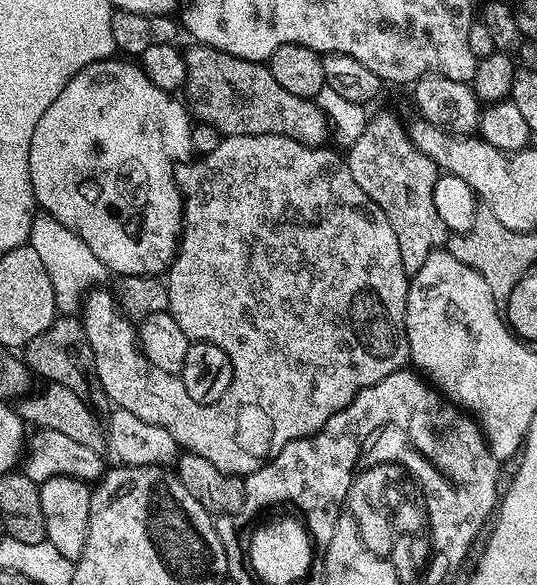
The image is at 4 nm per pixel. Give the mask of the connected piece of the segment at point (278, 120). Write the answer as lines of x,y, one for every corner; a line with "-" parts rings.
191,44
191,47
186,47
185,57
187,60
187,85
185,87
186,105
189,107
190,113
194,115
196,119
200,118
203,122
208,122
215,130
220,130
222,137
231,137
233,135
281,135
289,136
290,139
297,140
298,142
305,143
307,146
319,146
322,145
326,139
325,136
329,134
329,123
326,119
325,113
320,109
318,103
312,99
293,96
291,92
287,92
281,87
281,84
274,80
270,67
267,67
264,63
247,61
241,57
235,57
232,54
226,54
220,50
214,50
211,46
205,46
202,44

